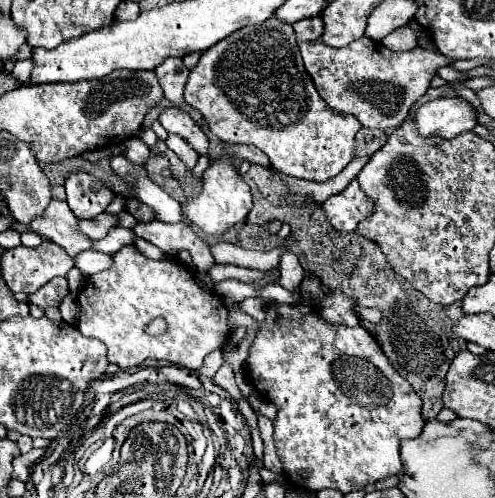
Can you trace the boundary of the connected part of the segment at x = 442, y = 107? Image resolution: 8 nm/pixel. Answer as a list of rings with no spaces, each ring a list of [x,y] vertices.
[[[442,97],[424,103],[416,117],[416,127],[422,137],[442,137],[452,139],[464,131],[474,129],[476,113],[464,99]]]

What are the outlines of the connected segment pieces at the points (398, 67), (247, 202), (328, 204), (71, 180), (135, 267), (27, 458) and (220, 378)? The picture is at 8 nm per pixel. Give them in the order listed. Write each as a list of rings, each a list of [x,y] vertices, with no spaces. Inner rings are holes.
[[[360,37],[342,49],[332,49],[322,41],[300,43],[300,53],[322,99],[334,111],[354,115],[370,129],[400,125],[408,117],[410,107],[426,93],[436,69],[450,65],[450,59],[442,53],[432,53],[422,47],[396,53],[368,37]]]
[[[226,157],[224,159],[216,159],[204,171],[202,181],[204,181],[202,191],[184,205],[184,215],[186,215],[186,219],[192,225],[196,225],[198,229],[202,229],[206,235],[220,237],[222,233],[226,233],[234,225],[246,221],[246,215],[252,209],[250,187],[242,181],[242,177],[238,175],[238,171],[234,169],[234,165]]]
[[[356,179],[342,193],[328,197],[320,207],[328,223],[338,231],[354,231],[356,225],[372,211],[372,205],[362,195],[362,189],[358,187]]]
[[[88,173],[68,175],[64,187],[68,195],[66,201],[78,219],[94,219],[114,199],[112,189]]]
[[[124,247],[112,255],[112,267],[100,271],[98,275],[88,277],[88,289],[80,295],[80,317],[78,331],[84,337],[100,339],[108,345],[108,361],[126,369],[132,365],[140,365],[144,359],[166,359],[180,367],[198,371],[202,361],[214,349],[220,349],[228,339],[228,325],[224,317],[224,301],[216,295],[216,291],[206,291],[196,283],[196,277],[190,269],[186,269],[178,261],[152,261],[144,257],[136,247]],[[162,317],[168,327],[162,335],[146,335],[146,325]]]
[[[32,449],[24,455],[18,455],[14,461],[12,461],[12,479],[18,479],[18,481],[28,481],[28,475],[30,475],[30,467],[34,463],[38,463],[42,457],[44,457],[46,449]]]
[[[224,361],[224,365],[222,365],[222,367],[218,369],[218,373],[214,375],[214,381],[216,381],[222,389],[226,389],[234,401],[240,397],[240,389],[236,387],[236,381],[234,381],[234,369],[230,367],[230,363]]]

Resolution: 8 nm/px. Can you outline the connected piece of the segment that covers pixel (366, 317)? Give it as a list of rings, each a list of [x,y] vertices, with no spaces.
[[[356,306],[354,310],[360,317],[360,322],[366,321],[375,324],[382,319],[382,313],[377,309]]]

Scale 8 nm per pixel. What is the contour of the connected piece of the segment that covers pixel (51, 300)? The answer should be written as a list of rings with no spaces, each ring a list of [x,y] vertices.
[[[58,277],[58,279],[52,279],[50,283],[46,283],[42,287],[42,291],[30,295],[30,303],[46,309],[46,307],[58,307],[60,301],[68,295],[68,281],[64,277]]]

